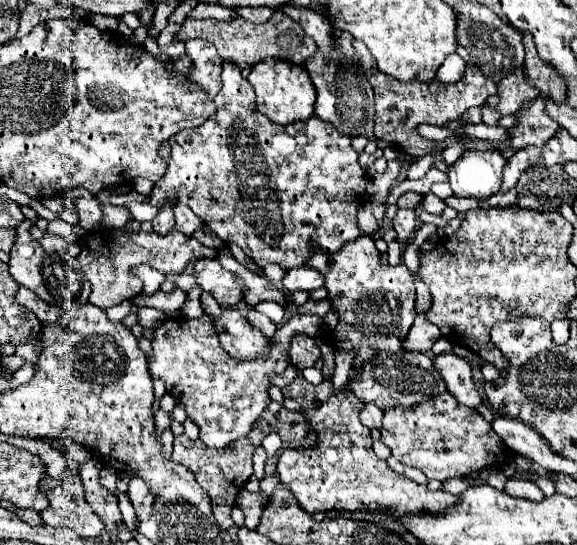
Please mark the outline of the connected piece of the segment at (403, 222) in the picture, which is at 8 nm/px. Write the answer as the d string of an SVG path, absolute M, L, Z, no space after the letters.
M399 210L397 216L393 218L393 228L397 232L397 242L407 244L415 232L415 222L417 214L413 210Z

